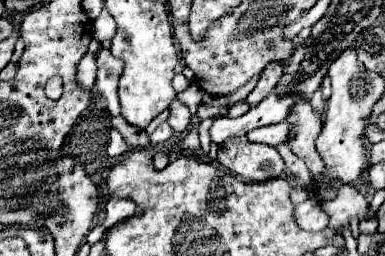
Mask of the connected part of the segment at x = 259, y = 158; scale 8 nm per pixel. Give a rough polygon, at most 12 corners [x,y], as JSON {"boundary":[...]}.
{"boundary":[[224,141],[218,161],[246,181],[284,173],[276,147]]}

